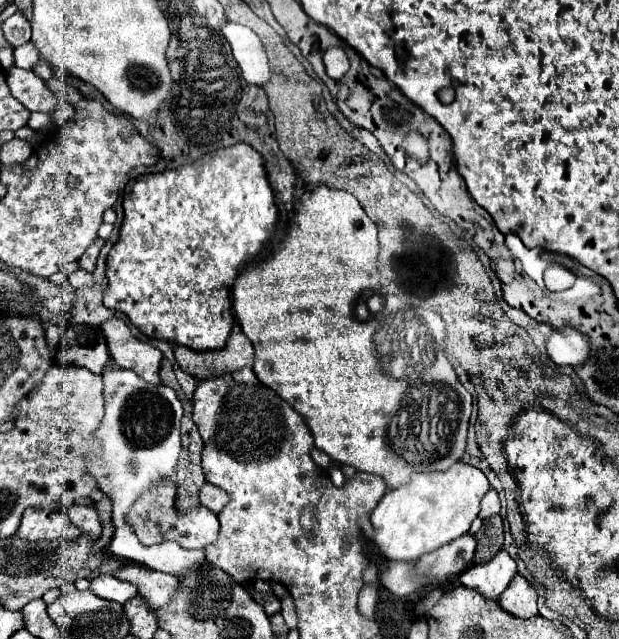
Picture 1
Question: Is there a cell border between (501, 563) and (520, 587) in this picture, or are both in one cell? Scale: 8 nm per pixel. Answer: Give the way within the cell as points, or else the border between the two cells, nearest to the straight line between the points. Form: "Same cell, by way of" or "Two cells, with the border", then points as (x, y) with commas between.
Two cells, with the border (498, 600), (498, 598), (503, 594), (503, 591), (505, 591), (505, 589), (511, 584), (513, 577), (515, 577), (515, 575), (517, 575), (518, 573)

